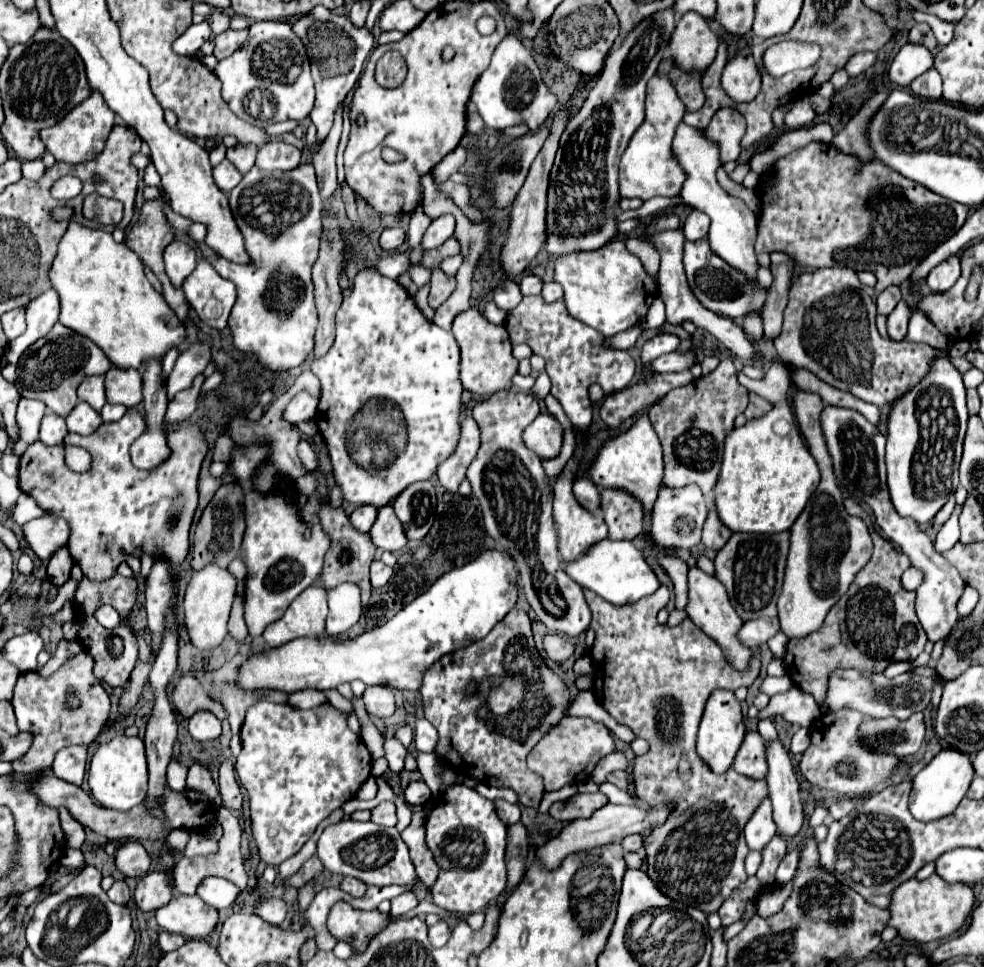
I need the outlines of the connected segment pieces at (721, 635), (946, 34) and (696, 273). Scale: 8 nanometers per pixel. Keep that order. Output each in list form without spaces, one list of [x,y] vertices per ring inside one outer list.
[[[692,567],[688,571],[688,605],[686,605],[686,613],[694,621],[696,627],[700,627],[704,633],[708,633],[714,641],[720,643],[720,647],[724,649],[728,661],[732,661],[732,665],[736,665],[736,669],[740,669],[740,671],[748,669],[748,661],[752,657],[752,651],[736,641],[736,629],[740,629],[742,621],[736,615],[724,585],[720,585],[720,581],[716,581],[716,577],[706,575],[698,567]]]
[[[914,11],[914,19],[916,21],[924,21],[932,27],[936,39],[938,39],[938,49],[944,49],[944,45],[948,45],[948,41],[952,41],[952,31],[954,31],[954,23],[942,21],[936,15],[930,13],[922,13],[922,11]]]
[[[686,241],[684,245],[684,265],[686,265],[686,277],[690,283],[692,293],[696,299],[716,315],[724,315],[730,319],[740,319],[746,313],[752,313],[754,309],[760,311],[766,303],[766,293],[758,281],[752,281],[744,277],[742,271],[736,271],[726,261],[722,261],[714,251],[710,249],[708,241]]]

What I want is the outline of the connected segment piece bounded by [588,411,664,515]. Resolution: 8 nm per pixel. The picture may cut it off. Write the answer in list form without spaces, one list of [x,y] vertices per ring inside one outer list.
[[[644,411],[636,423],[626,431],[620,433],[614,439],[608,439],[600,449],[598,457],[590,467],[590,479],[602,489],[602,487],[618,487],[618,489],[628,489],[636,499],[644,503],[644,515],[652,511],[652,505],[656,501],[656,493],[662,485],[662,447],[658,441],[658,435],[648,419],[648,413]]]

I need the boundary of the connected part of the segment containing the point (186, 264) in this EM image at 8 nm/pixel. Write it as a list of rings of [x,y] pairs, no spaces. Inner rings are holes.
[[[172,241],[164,251],[166,273],[174,287],[182,287],[182,281],[196,269],[196,251],[182,241]]]

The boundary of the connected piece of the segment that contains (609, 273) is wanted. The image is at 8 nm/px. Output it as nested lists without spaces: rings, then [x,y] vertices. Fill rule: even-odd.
[[[608,243],[598,251],[556,257],[554,281],[564,287],[568,313],[606,337],[642,323],[650,307],[648,297],[656,295],[656,281],[644,271],[640,259],[626,251],[622,243]]]

